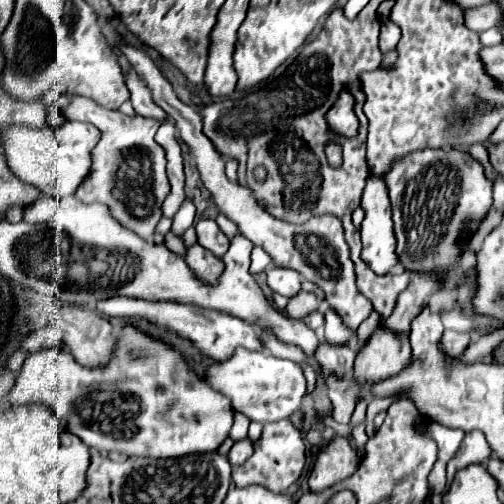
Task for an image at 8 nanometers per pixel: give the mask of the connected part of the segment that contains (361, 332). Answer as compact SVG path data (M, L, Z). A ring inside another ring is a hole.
M373 312L369 316L369 318L362 322L361 325L358 327L356 334L359 339L359 344L356 352L358 352L361 349L361 347L366 343L366 341L371 336L375 328L378 326L379 320L380 316L376 312Z

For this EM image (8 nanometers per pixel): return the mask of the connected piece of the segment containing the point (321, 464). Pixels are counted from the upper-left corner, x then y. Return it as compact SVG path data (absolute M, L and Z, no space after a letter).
M337 438L319 452L313 472L309 476L309 488L313 492L331 488L339 480L351 476L357 470L357 466L359 466L359 456L353 454L351 444L345 442L345 438Z

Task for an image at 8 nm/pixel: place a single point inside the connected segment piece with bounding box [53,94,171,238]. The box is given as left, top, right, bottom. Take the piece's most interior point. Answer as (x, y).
(128, 174)

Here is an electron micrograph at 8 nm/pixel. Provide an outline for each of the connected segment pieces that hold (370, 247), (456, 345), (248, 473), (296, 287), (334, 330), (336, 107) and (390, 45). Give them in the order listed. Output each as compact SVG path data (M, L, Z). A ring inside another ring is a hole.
M371 176L367 180L367 186L361 196L361 208L365 210L365 220L361 224L361 238L363 238L361 258L375 274L385 274L397 264L397 254L395 254L395 234L393 234L393 222L391 222L391 204L389 204L387 186L383 184L383 178Z
M445 330L445 336L439 342L439 348L445 356L459 356L469 346L469 334L465 332L449 332Z
M287 418L287 420L279 420L279 422L271 422L263 426L263 434L255 442L253 456L247 460L247 464L233 468L231 476L235 486L239 488L261 484L273 492L285 492L301 476L303 466L305 466L305 442L301 432Z
M269 268L267 270L267 284L273 292L283 296L295 296L301 290L301 276L295 270L287 268Z
M327 308L325 310L325 332L323 332L325 342L335 344L335 346L345 346L349 344L353 336L355 332L343 324L341 316L333 308Z
M343 90L337 98L337 102L329 108L327 112L327 122L329 126L333 128L335 134L339 136L347 136L347 138L353 138L359 130L359 118L355 116L353 112L353 96L349 90Z
M385 20L385 22L381 24L379 35L379 48L381 52L385 54L387 50L393 50L393 48L397 46L399 38L401 38L401 30L399 30L399 28L397 28L393 22Z

